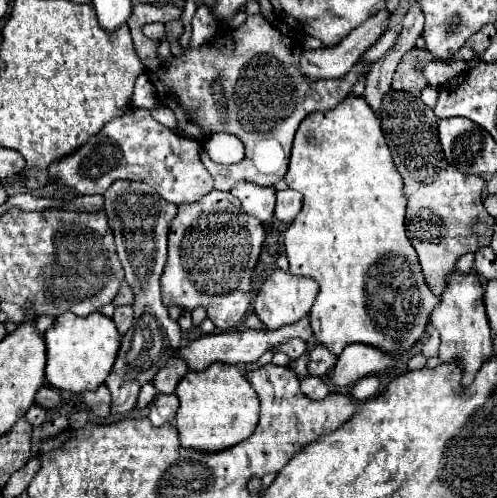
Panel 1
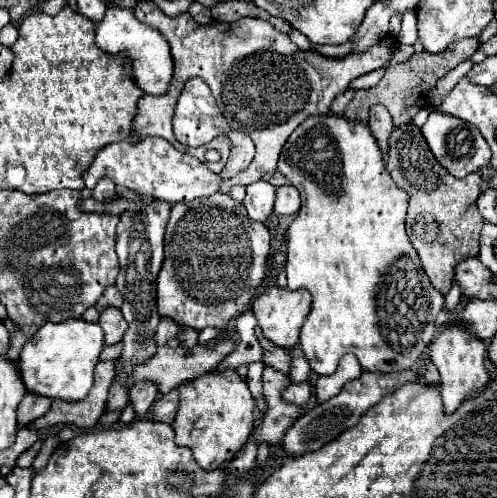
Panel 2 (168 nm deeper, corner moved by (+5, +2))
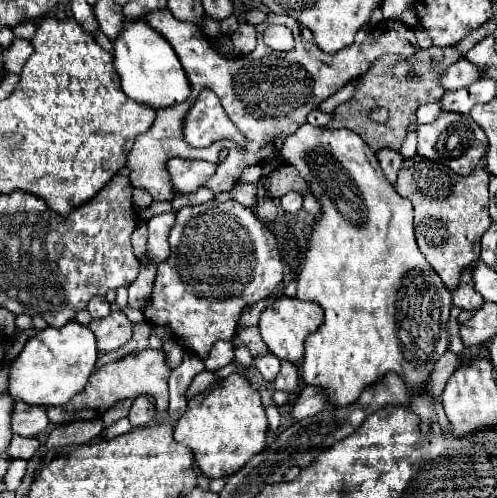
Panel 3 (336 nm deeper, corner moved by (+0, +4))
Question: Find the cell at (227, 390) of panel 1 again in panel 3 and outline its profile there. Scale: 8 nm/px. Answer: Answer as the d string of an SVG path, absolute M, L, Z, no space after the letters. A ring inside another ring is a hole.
M230 374L228 378L220 380L198 406L184 412L184 416L176 422L174 440L194 452L198 468L208 478L220 478L234 474L254 454L266 448L266 430L268 420L260 394L242 374Z

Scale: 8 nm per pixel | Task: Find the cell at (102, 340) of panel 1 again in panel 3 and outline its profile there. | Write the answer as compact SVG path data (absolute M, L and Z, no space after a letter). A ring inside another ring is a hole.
M68 322L62 328L48 326L30 336L20 356L12 362L8 392L14 400L22 400L26 404L64 406L86 388L88 378L94 372L96 358L96 336L88 326L80 322Z

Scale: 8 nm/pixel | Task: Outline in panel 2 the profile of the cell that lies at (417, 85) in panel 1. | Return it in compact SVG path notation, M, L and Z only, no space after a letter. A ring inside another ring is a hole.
M465 38L465 40L449 44L449 48L445 52L441 52L441 54L429 54L429 52L419 52L417 54L415 52L403 64L389 64L385 68L385 76L379 80L377 86L367 88L367 90L357 90L353 94L353 100L347 104L343 116L353 120L353 122L367 124L369 122L369 108L375 106L375 104L383 104L389 110L389 114L393 116L393 126L409 124L411 118L421 108L427 106L427 94L437 84L437 80L443 78L449 70L453 70L463 60L469 60L477 48L479 48L479 40L477 38Z

